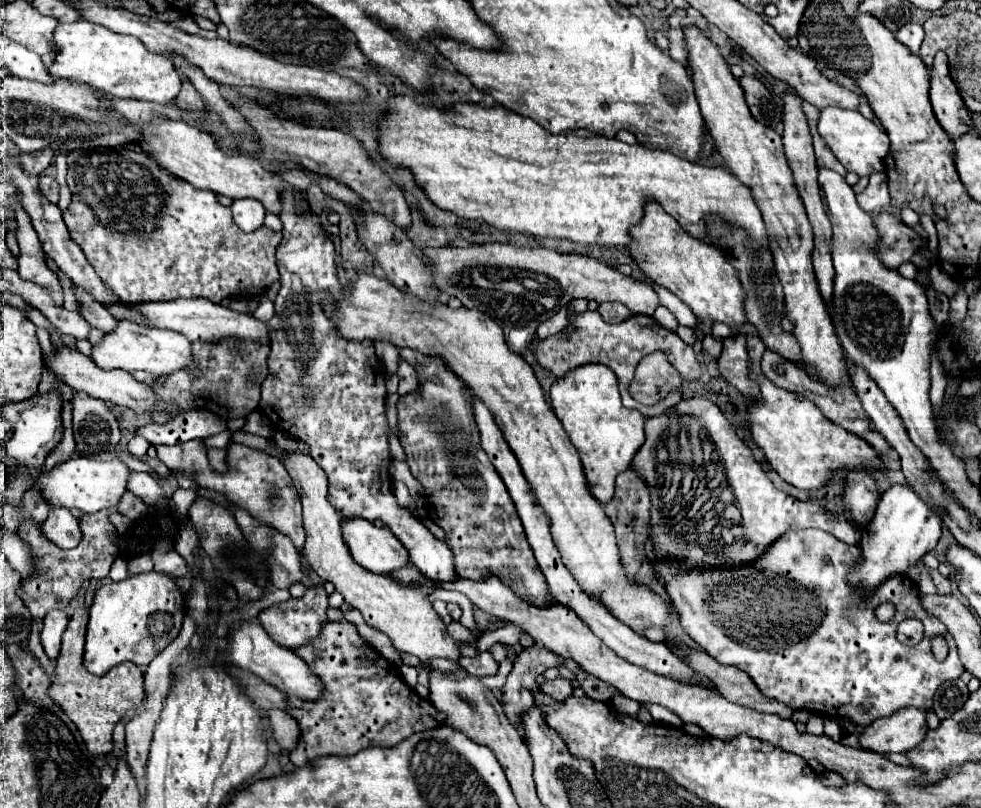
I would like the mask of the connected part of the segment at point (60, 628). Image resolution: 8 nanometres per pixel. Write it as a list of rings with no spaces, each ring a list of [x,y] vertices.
[[[51,611],[43,619],[43,631],[41,631],[41,641],[45,647],[45,653],[49,659],[57,659],[61,651],[61,635],[67,629],[67,615],[65,611]]]

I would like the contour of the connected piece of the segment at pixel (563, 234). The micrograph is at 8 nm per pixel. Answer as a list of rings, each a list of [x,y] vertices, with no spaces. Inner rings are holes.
[[[395,97],[379,129],[381,155],[395,165],[409,167],[419,187],[425,189],[427,197],[439,209],[453,211],[463,219],[483,219],[499,231],[567,239],[581,245],[627,247],[633,241],[629,229],[643,219],[645,205],[653,199],[695,239],[711,243],[707,227],[707,217],[711,215],[723,219],[733,231],[743,231],[755,243],[769,247],[767,227],[751,189],[717,165],[691,163],[663,149],[647,149],[639,143],[627,145],[585,129],[551,135],[533,119],[503,107],[479,107],[471,103],[457,103],[453,109],[441,111],[417,105],[409,97]]]

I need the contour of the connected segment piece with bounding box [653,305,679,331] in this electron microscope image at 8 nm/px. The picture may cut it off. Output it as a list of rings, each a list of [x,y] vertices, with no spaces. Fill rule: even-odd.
[[[659,305],[659,307],[655,309],[653,317],[655,317],[655,321],[659,321],[659,325],[663,325],[665,329],[671,329],[671,331],[677,331],[677,327],[679,327],[677,319],[675,319],[675,317],[671,315],[671,311],[669,311],[667,307],[663,307],[663,305]]]

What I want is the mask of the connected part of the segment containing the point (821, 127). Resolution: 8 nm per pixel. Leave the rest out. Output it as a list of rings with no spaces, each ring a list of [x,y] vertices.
[[[825,107],[819,113],[817,131],[847,171],[855,171],[859,177],[863,177],[863,175],[871,175],[873,171],[883,169],[883,157],[889,151],[887,133],[883,133],[883,129],[877,127],[871,119],[865,119],[859,111],[843,111],[837,107]]]

